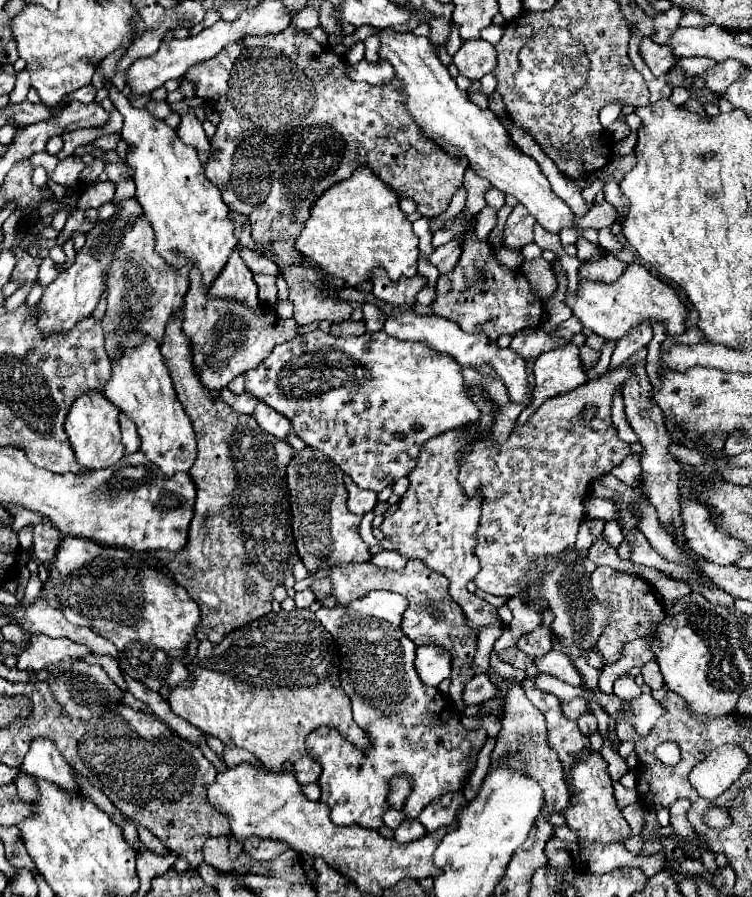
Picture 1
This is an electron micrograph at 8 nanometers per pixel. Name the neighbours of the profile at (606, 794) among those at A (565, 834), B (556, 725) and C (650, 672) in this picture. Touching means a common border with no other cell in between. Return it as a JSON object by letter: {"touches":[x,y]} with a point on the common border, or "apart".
{"A":{"touches":[573,830]},"B":{"touches":[572,767]},"C":"apart"}

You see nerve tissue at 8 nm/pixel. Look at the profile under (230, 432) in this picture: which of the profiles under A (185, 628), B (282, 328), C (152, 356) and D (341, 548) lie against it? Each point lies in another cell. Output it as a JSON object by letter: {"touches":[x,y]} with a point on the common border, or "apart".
{"A":{"touches":[189,597]},"B":{"touches":[191,358]},"C":{"touches":[181,405]},"D":{"touches":[291,524]}}

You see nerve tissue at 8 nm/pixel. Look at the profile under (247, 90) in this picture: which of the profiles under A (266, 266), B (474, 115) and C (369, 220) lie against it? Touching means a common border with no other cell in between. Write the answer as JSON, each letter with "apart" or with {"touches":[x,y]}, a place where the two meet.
{"A":{"touches":[271,261]},"B":{"touches":[421,128]},"C":{"touches":[333,186]}}

